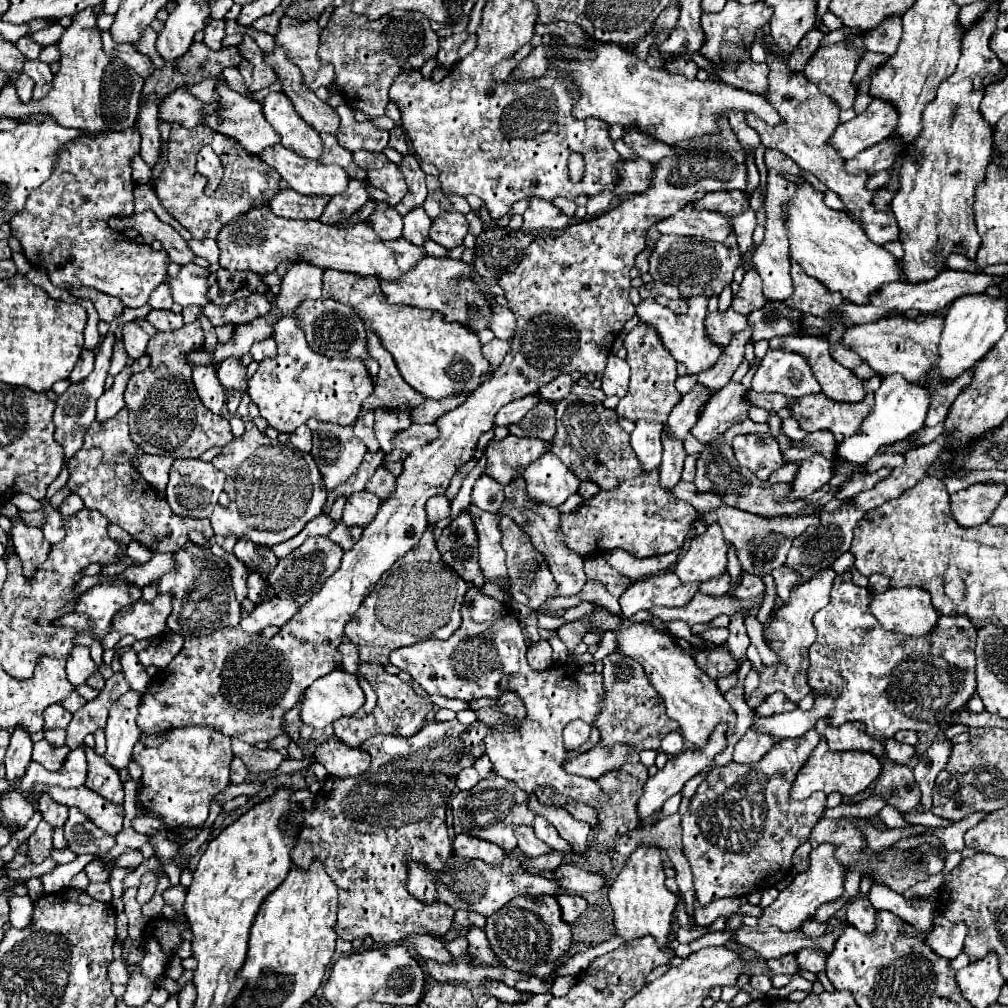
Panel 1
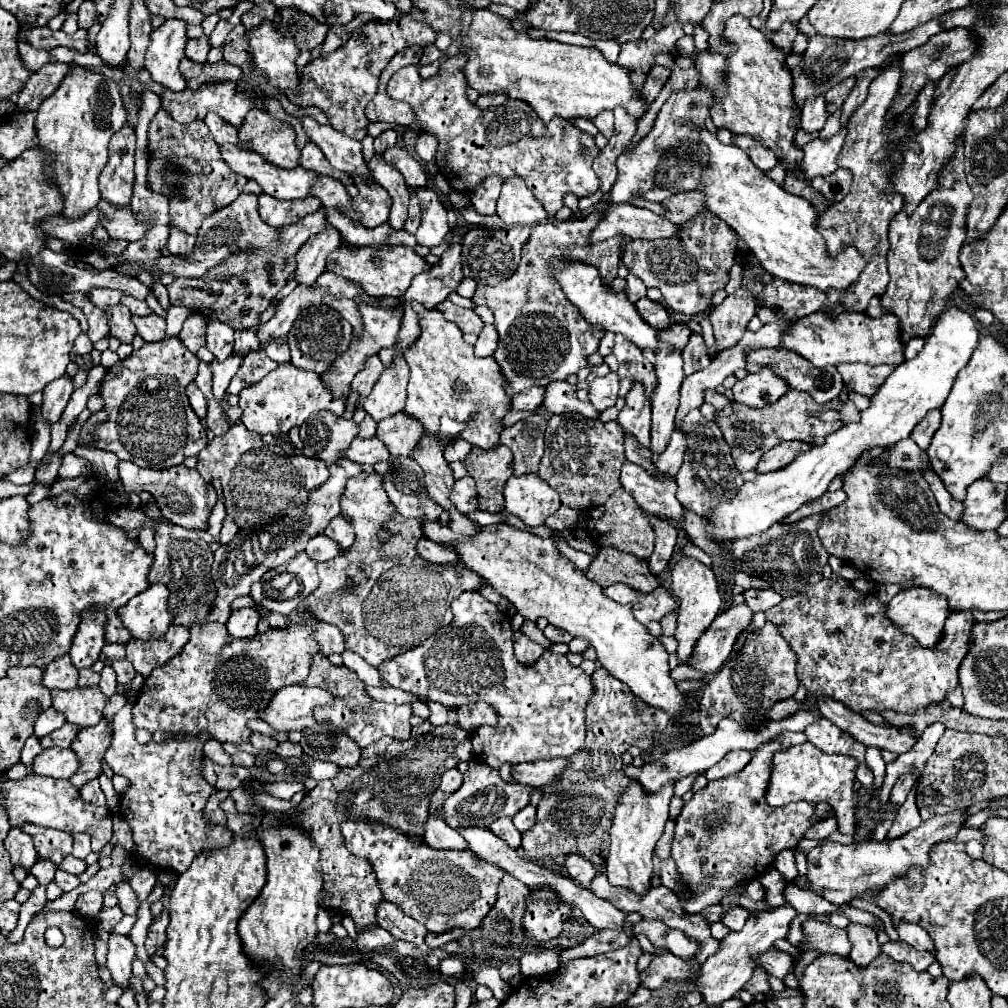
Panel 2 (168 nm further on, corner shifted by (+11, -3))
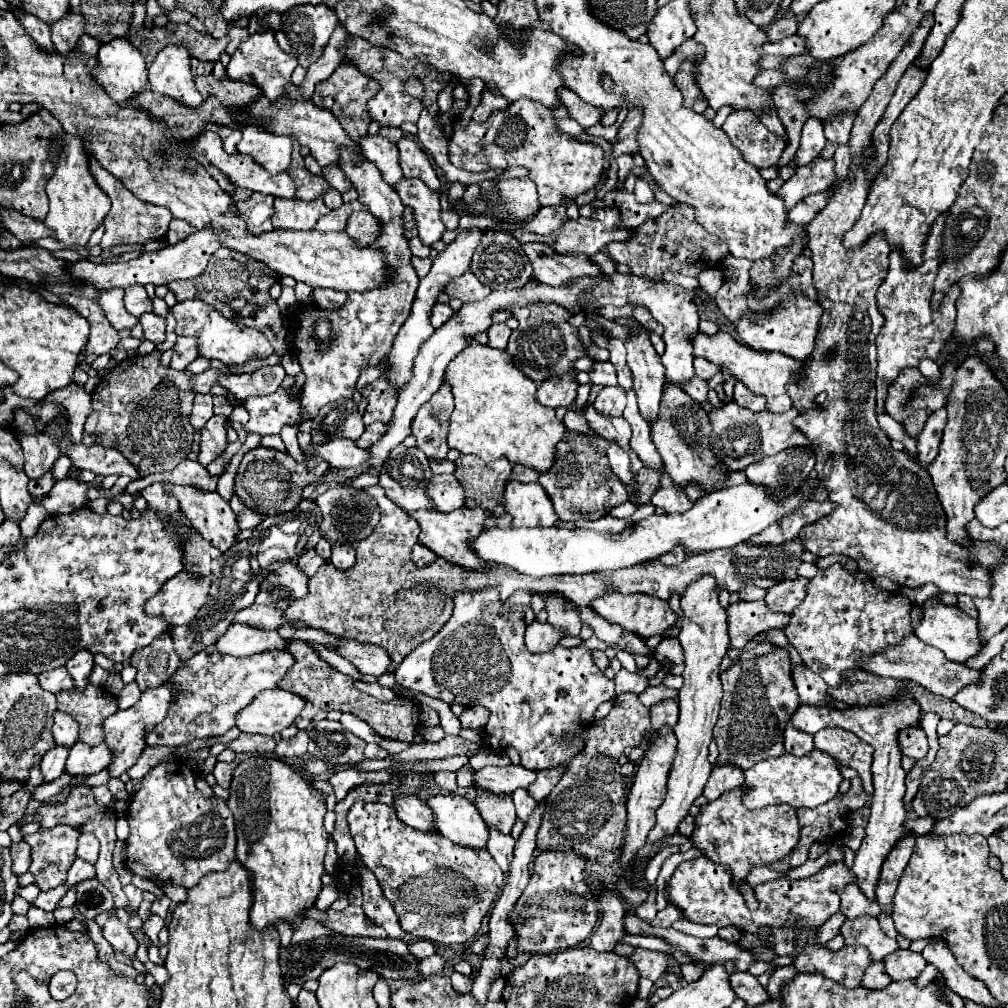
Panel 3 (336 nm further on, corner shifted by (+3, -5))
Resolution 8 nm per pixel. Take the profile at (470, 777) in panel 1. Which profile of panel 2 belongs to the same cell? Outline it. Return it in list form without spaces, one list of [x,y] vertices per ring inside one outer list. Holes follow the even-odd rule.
[[[452,768],[452,770],[448,770],[448,772],[442,774],[440,790],[446,792],[446,794],[452,794],[452,792],[456,792],[460,788],[460,784],[462,784],[462,774],[456,768]]]

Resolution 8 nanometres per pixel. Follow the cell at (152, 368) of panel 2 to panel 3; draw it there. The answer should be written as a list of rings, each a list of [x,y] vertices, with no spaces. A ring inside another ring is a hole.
[[[154,350],[148,356],[130,356],[102,376],[100,384],[92,392],[92,414],[84,424],[84,432],[96,438],[96,444],[104,448],[120,450],[130,464],[136,466],[140,474],[152,472],[168,472],[174,470],[190,452],[194,444],[194,428],[190,424],[190,412],[194,402],[194,374],[188,370],[174,370],[170,366],[160,364],[160,350]]]

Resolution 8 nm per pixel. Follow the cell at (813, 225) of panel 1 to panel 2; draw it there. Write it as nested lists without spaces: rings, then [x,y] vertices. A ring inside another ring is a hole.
[[[704,128],[700,130],[700,142],[708,146],[708,166],[702,170],[698,186],[706,198],[706,210],[726,222],[772,276],[796,284],[810,284],[822,292],[828,288],[846,290],[858,280],[866,266],[864,258],[852,246],[846,246],[844,254],[828,256],[826,242],[816,230],[818,212],[808,200],[784,192],[752,164],[744,150],[732,144],[720,144]]]

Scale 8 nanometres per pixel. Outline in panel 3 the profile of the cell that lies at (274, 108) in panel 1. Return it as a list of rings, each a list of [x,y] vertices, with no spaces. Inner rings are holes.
[[[248,126],[242,130],[242,140],[238,142],[236,150],[240,154],[250,154],[262,168],[278,174],[286,172],[292,162],[292,142],[294,140],[288,136],[276,136]]]

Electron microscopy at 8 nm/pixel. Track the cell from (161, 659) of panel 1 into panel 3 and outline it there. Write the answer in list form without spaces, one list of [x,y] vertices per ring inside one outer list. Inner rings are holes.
[[[162,632],[152,644],[136,650],[130,658],[130,664],[138,670],[136,682],[142,688],[160,686],[176,672],[182,664],[180,656],[174,650],[174,640],[170,632]]]

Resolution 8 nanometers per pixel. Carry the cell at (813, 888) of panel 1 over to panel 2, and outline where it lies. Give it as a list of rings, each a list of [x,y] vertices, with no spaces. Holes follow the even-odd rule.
[[[790,904],[776,908],[772,912],[760,912],[756,918],[748,918],[740,932],[730,932],[720,942],[720,948],[702,964],[700,972],[694,978],[698,992],[702,994],[702,1000],[706,1002],[706,1006],[720,1006],[724,1000],[734,998],[742,990],[742,986],[750,980],[752,972],[756,970],[752,956],[770,950],[776,940],[786,938],[788,924],[792,922],[794,916],[798,916],[798,914]]]

